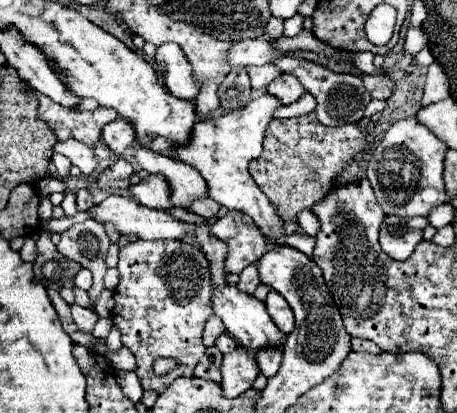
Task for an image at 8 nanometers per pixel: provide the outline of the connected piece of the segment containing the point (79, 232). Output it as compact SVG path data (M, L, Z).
M85 220L81 224L71 226L61 234L61 242L57 244L57 250L65 258L81 264L83 268L93 270L93 286L89 288L91 310L95 310L95 302L105 288L103 286L103 276L107 272L105 254L109 246L111 240L105 228L95 220Z

